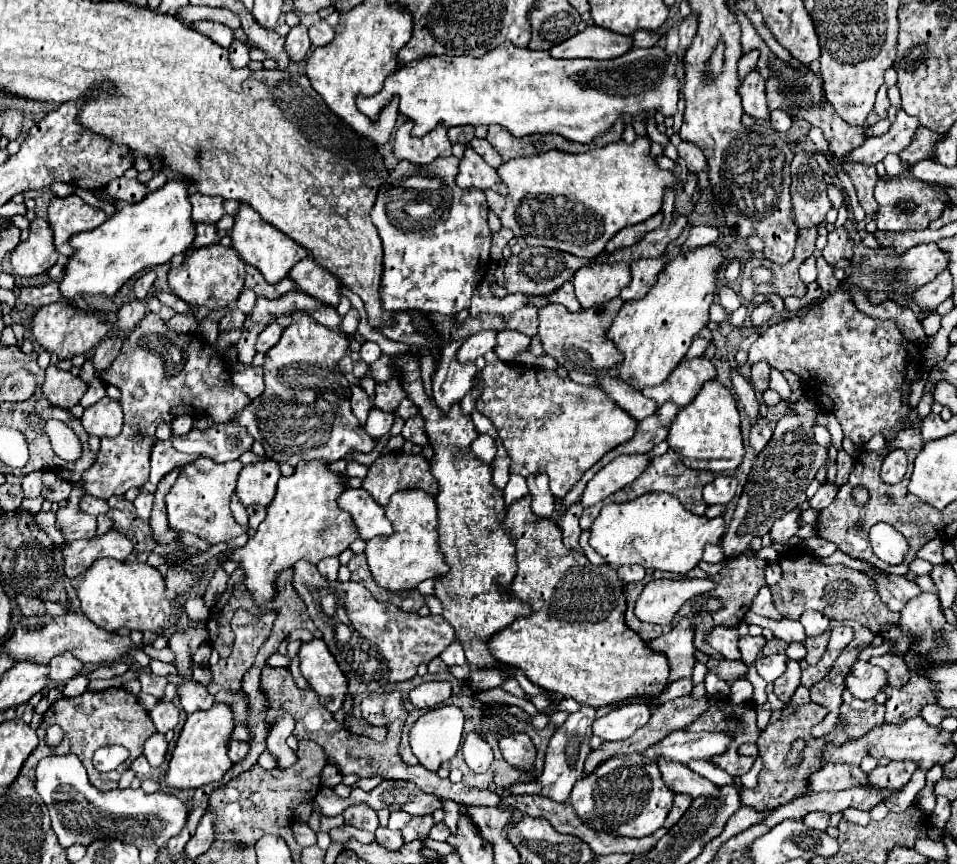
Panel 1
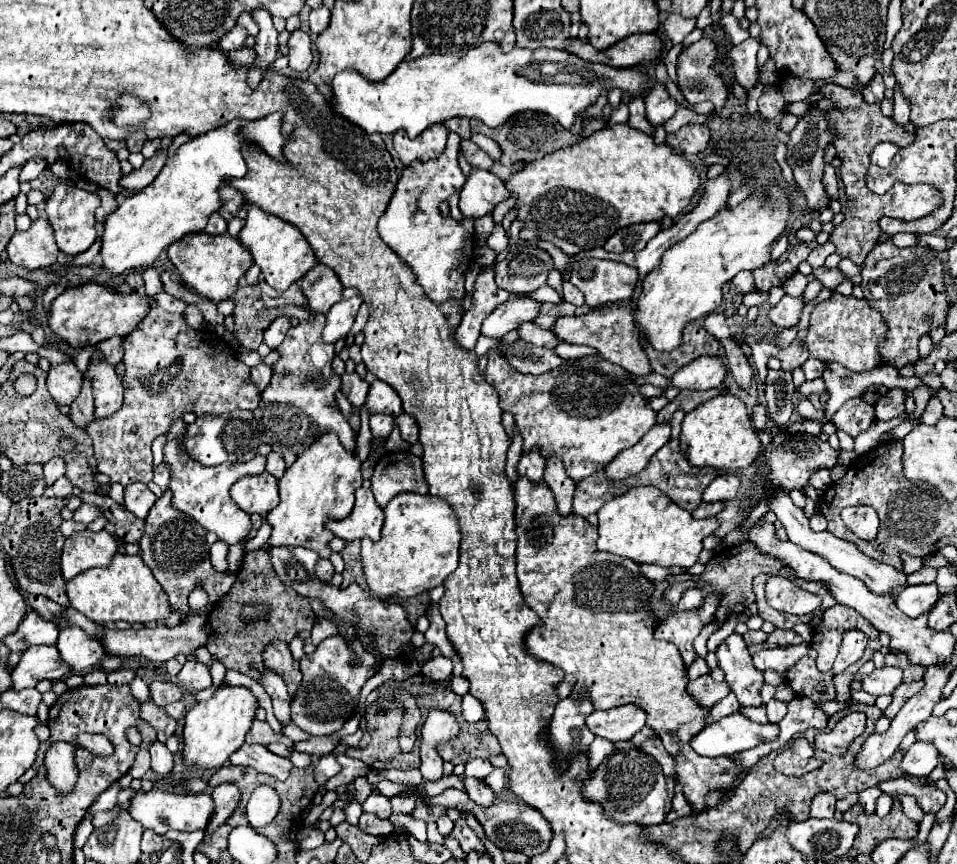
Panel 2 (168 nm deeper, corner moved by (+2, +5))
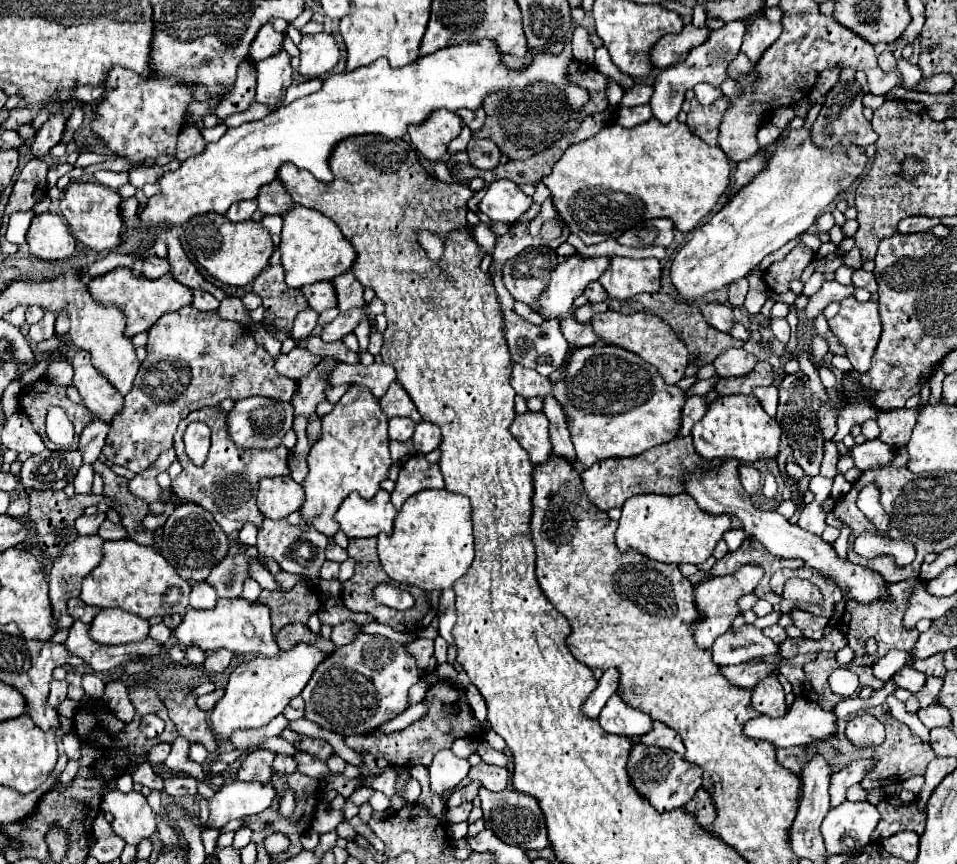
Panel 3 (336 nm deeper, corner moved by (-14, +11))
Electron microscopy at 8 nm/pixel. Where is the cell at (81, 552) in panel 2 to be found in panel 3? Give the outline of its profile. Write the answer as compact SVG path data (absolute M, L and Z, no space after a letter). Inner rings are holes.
M86 535L86 537L78 537L72 545L68 545L62 555L54 561L52 565L52 571L50 571L50 603L52 603L52 615L54 615L54 621L56 621L56 631L62 631L62 629L70 629L74 619L68 617L66 613L66 601L70 597L78 597L80 595L80 583L82 579L94 569L100 565L102 561L102 545L104 545L104 539L100 535Z

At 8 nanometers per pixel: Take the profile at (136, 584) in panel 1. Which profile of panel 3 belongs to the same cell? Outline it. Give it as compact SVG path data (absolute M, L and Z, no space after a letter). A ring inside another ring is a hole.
M132 539L106 541L104 543L104 559L102 563L90 571L82 581L80 599L94 607L118 607L142 619L150 619L154 615L184 615L188 609L190 583L180 579L176 569L154 549L140 545Z

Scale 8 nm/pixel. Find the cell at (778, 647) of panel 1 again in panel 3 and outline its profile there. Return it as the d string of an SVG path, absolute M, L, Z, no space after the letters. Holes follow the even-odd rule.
M794 609L790 613L790 617L792 617L794 627L798 627L804 633L804 637L808 637L808 639L820 639L824 633L824 627L828 623L826 617L814 617L814 615L810 615L806 611L798 611L798 609Z

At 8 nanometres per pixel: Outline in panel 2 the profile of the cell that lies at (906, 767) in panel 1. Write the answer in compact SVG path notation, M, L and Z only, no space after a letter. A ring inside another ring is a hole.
M916 741L902 759L902 769L914 777L928 777L930 771L938 765L938 753L934 745Z

